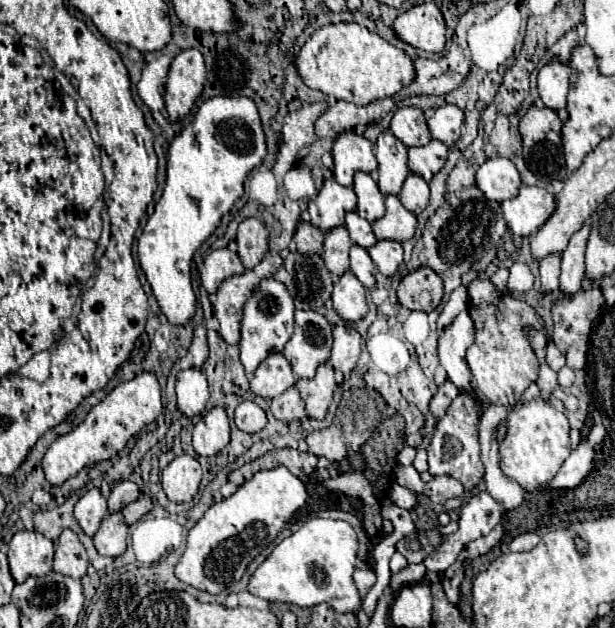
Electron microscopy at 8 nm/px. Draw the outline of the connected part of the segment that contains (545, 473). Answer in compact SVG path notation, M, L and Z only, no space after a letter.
M542 398L526 402L510 410L508 432L500 442L502 470L514 478L524 490L544 490L546 482L560 470L562 462L570 454L570 424L566 416L546 404Z

